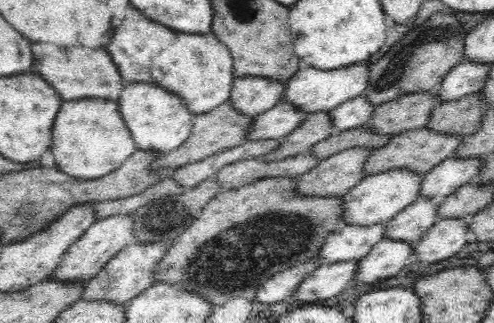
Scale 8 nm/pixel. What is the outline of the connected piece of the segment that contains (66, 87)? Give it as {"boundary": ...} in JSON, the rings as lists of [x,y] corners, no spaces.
{"boundary":[[[33,44],[33,68],[43,76],[63,100],[75,100],[75,98],[111,98],[119,100],[123,82],[117,66],[113,64],[107,50],[91,50],[83,46],[73,48],[61,48],[57,44]]]}

